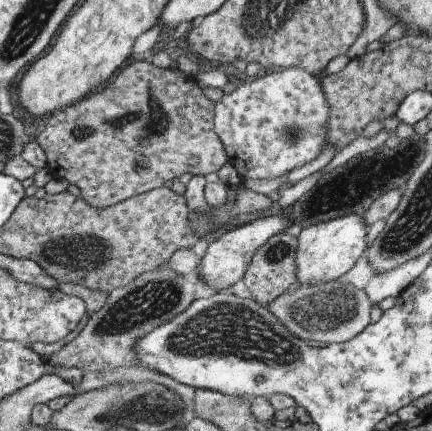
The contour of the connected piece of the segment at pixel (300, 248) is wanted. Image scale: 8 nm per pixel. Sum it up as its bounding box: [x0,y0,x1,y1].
[297,215,369,285]

